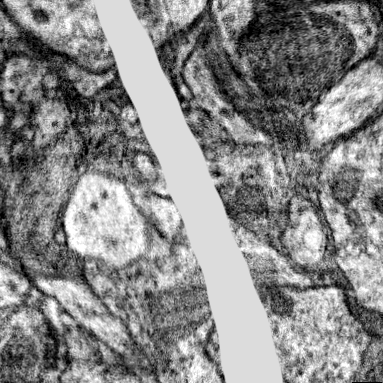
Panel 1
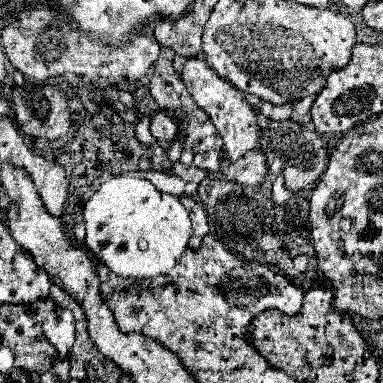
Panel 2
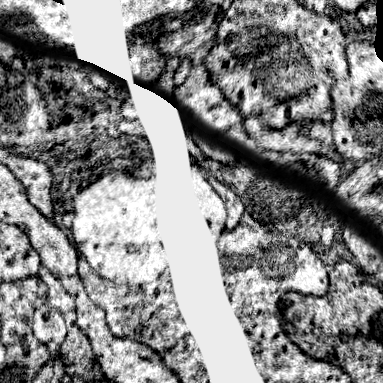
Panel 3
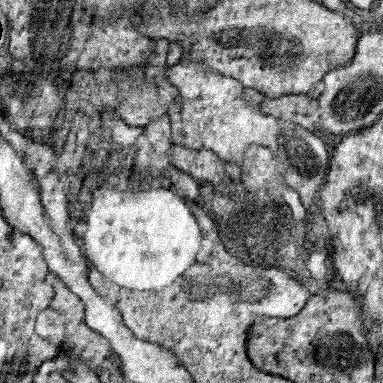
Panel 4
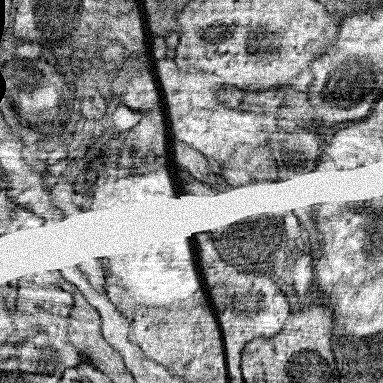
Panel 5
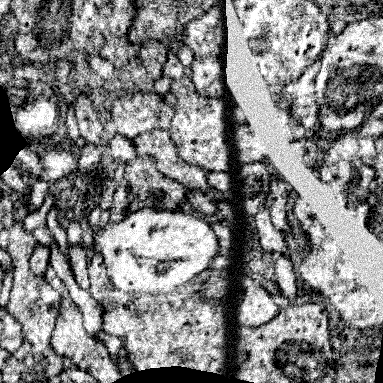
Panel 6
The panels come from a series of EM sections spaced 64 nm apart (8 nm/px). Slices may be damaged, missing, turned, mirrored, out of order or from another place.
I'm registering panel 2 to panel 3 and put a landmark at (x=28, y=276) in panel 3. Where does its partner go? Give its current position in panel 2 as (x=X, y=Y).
(x=38, y=291)

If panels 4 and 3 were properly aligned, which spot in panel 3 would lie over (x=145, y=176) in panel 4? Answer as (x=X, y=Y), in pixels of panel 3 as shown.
(x=145, y=162)

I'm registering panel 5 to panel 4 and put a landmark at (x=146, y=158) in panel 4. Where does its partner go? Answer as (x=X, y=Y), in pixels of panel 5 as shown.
(x=147, y=138)

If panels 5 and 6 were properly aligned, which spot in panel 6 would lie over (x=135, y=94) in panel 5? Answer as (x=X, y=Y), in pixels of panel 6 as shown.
(x=131, y=123)

